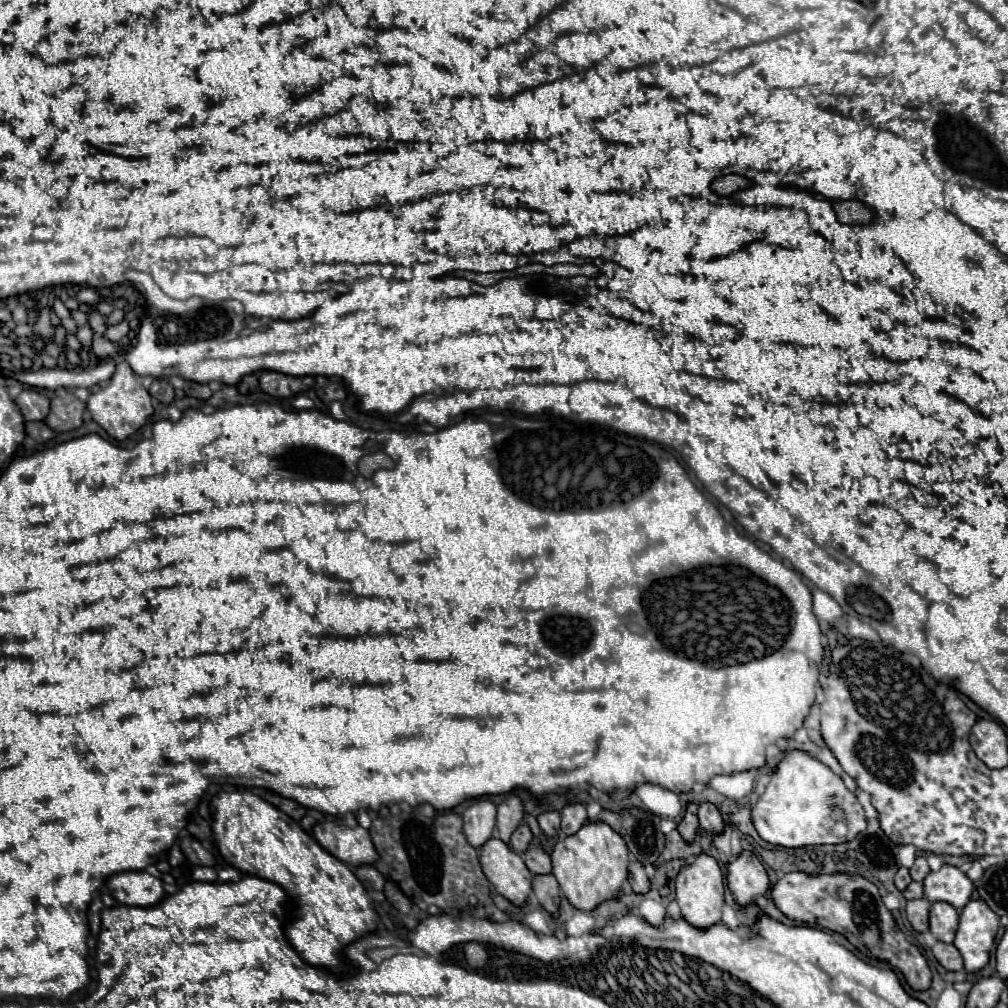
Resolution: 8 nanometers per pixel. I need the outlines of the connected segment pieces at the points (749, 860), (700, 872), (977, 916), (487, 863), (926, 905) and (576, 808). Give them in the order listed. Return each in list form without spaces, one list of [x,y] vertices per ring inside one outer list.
[[[740,852],[732,862],[728,862],[728,888],[740,904],[754,902],[758,894],[768,890],[768,884],[766,868],[754,852]]]
[[[698,854],[692,864],[682,866],[676,876],[676,900],[682,910],[682,916],[696,928],[708,928],[720,922],[722,902],[724,902],[724,878],[718,862],[710,854]]]
[[[974,898],[962,908],[954,946],[964,958],[966,972],[978,972],[988,962],[998,926],[998,914],[994,914],[982,898]]]
[[[490,838],[480,848],[480,866],[498,894],[514,904],[522,904],[528,898],[532,890],[532,874],[522,862],[522,856],[506,842]]]
[[[926,898],[908,900],[908,904],[906,904],[906,916],[912,922],[916,932],[928,930],[928,912],[930,912],[930,902]]]
[[[572,802],[560,810],[562,816],[562,834],[574,834],[586,822],[586,804]]]

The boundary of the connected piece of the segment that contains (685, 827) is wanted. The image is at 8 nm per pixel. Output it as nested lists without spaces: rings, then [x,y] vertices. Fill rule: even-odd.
[[[688,802],[686,806],[686,814],[682,816],[682,820],[678,822],[678,832],[682,834],[682,838],[686,842],[690,842],[698,830],[698,818],[696,818],[696,812],[698,812],[698,804],[694,802]]]

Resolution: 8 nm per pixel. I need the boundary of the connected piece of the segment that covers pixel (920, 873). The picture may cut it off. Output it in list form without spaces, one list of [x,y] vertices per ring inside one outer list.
[[[918,856],[916,862],[914,862],[914,866],[910,868],[910,876],[912,876],[912,880],[922,882],[922,880],[926,878],[928,872],[930,872],[930,870],[928,870],[928,862],[926,862],[926,858],[924,858],[924,856]]]

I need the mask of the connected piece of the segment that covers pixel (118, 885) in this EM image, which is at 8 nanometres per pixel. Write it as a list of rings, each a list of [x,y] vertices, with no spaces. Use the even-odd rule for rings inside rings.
[[[120,872],[106,880],[116,902],[126,906],[154,906],[164,898],[164,884],[160,878],[144,872]]]

